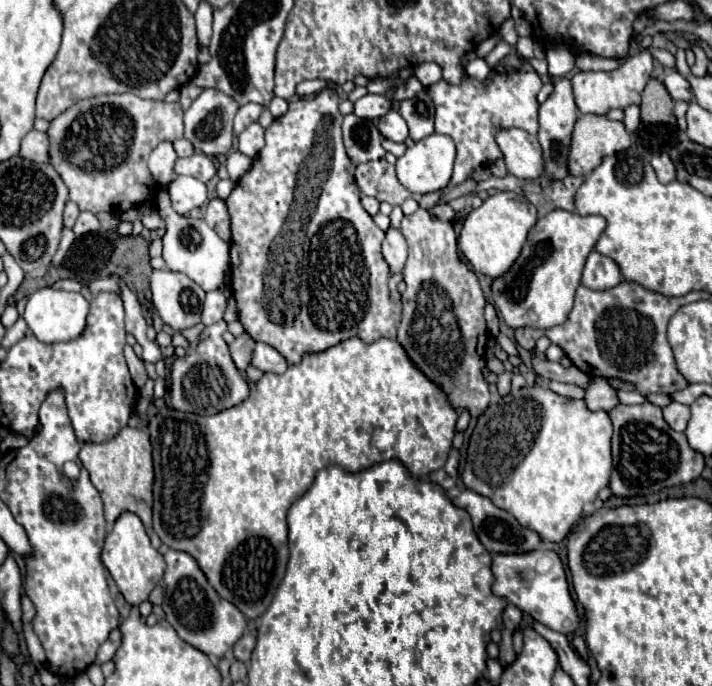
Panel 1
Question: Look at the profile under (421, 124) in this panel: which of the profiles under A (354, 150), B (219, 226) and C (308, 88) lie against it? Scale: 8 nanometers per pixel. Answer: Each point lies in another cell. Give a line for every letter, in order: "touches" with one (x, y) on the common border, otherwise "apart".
A: apart
B: apart
C: apart

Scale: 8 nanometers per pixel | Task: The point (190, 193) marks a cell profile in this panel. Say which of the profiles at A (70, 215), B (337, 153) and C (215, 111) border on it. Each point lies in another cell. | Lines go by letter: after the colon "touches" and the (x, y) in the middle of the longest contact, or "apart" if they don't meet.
A: apart
B: apart
C: apart

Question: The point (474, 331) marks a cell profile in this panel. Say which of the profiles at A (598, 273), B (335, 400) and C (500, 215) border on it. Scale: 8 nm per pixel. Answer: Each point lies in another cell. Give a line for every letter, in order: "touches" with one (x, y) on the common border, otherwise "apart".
A: apart
B: touches (426, 377)
C: touches (462, 256)

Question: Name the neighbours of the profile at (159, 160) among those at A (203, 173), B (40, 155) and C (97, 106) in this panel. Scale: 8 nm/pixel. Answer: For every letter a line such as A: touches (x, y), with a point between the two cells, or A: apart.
A: touches (173, 167)
B: apart
C: touches (147, 162)

